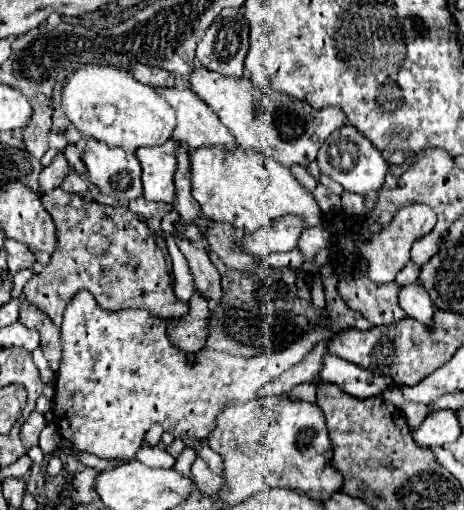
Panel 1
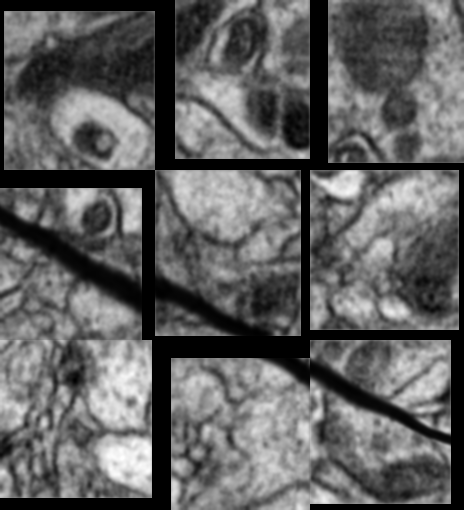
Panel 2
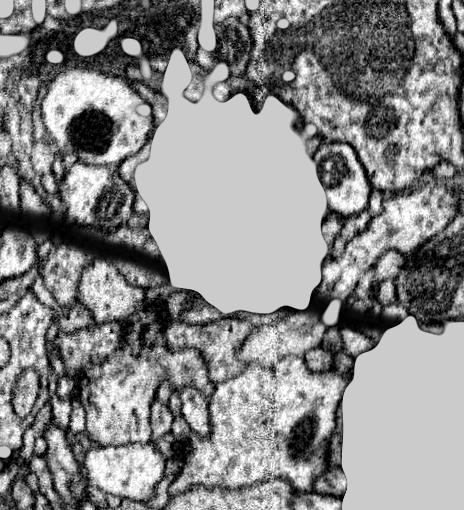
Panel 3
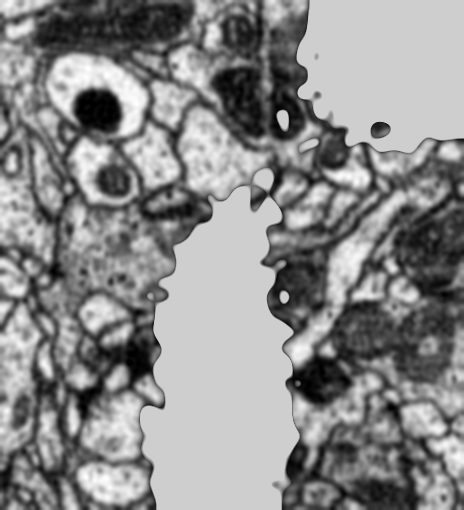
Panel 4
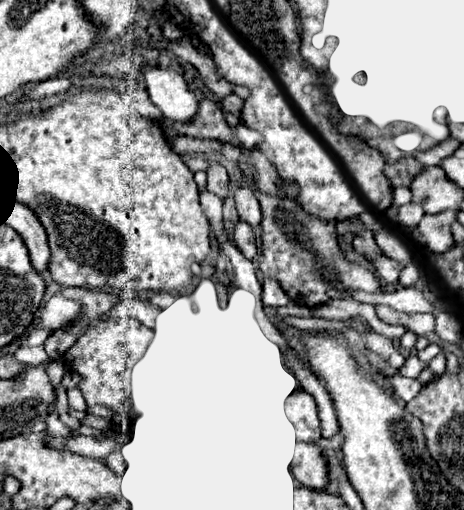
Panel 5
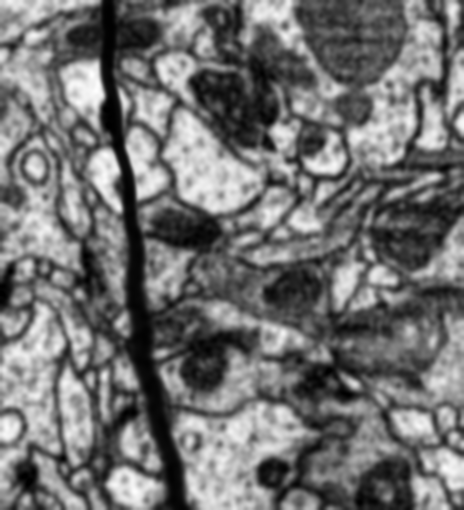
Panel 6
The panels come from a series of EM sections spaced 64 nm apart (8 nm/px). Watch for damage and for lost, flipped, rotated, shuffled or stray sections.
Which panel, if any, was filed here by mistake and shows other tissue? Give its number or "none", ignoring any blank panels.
5

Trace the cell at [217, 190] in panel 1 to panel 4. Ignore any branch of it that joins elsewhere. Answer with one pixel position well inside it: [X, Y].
[218, 167]

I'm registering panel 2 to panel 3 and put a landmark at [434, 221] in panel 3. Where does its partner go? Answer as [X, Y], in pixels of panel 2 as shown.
[426, 210]

